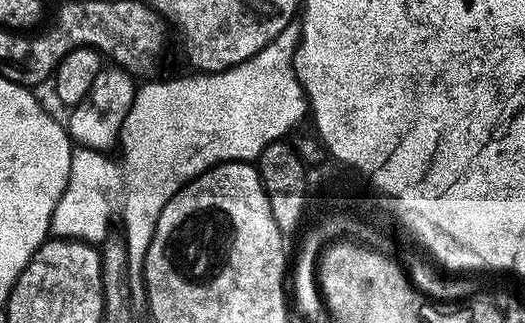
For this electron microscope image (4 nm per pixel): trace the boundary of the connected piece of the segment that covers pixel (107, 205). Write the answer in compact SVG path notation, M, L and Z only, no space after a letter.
M290 22L270 44L264 45L264 49L235 67L210 74L188 73L190 75L182 75L179 79L162 79L143 87L141 84L135 90L132 109L128 109L128 117L124 117L122 131L118 134L118 143L122 147L118 163L109 159L109 154L96 152L91 147L74 147L68 185L54 210L51 232L59 239L81 239L98 245L107 238L110 222L119 215L122 218L120 235L127 249L126 279L132 281L133 293L145 298L146 279L142 274L148 245L152 245L156 221L160 221L160 213L172 196L184 184L218 163L258 160L268 145L285 140L286 134L302 118L307 118L308 100L294 68L299 30L297 22Z

